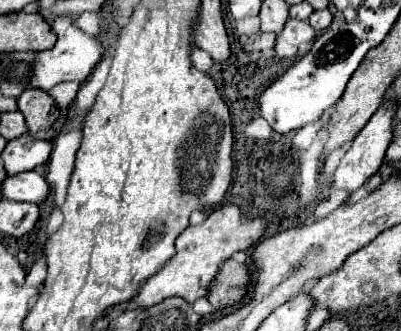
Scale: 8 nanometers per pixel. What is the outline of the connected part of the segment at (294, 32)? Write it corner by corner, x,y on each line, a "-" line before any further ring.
288,19
282,27
282,31
276,37
276,53
278,57
286,57
292,59
300,47
300,43
308,43
316,37
316,31
310,27
308,21
300,21
300,19

